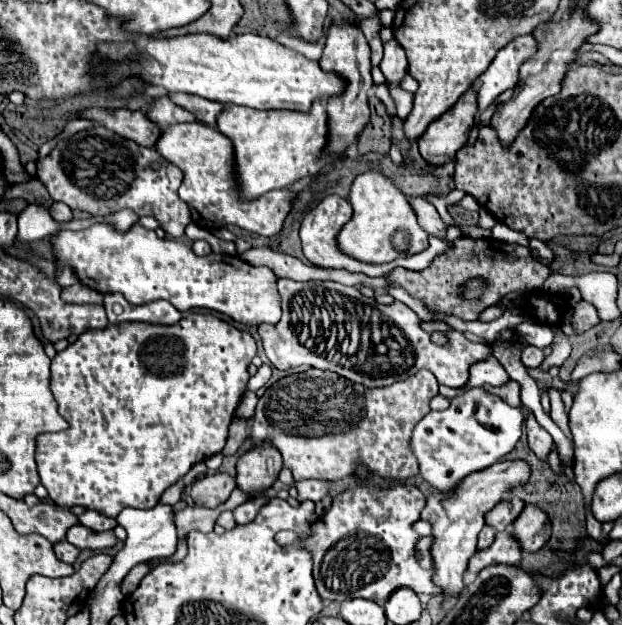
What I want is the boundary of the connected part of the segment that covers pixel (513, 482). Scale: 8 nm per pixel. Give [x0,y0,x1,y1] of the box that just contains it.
[421,459,531,603]

